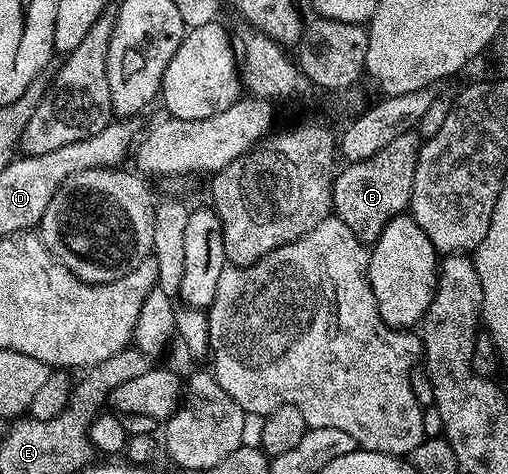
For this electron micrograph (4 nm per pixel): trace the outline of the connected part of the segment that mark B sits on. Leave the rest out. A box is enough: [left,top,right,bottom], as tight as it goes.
[333,130,423,245]

